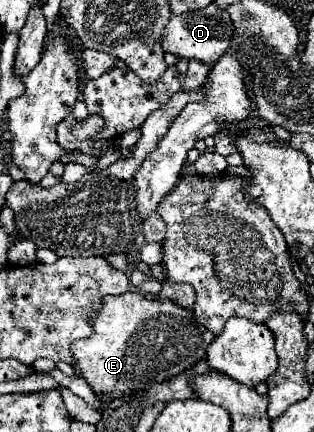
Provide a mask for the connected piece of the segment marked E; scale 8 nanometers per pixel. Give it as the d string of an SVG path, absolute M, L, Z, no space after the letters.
M128 291L118 297L104 297L104 305L96 317L90 321L94 333L86 339L72 343L72 359L76 371L86 379L92 391L100 397L102 409L106 409L116 397L124 397L128 393L136 393L150 383L160 383L180 375L182 371L196 365L200 359L206 357L208 345L216 339L208 329L204 329L196 319L194 313L188 309L178 307L172 301L148 299L142 293Z

